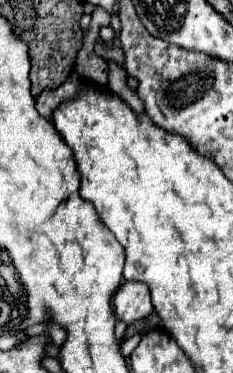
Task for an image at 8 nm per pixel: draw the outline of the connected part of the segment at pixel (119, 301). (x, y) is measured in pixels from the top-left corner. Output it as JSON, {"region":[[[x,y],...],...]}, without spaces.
{"region":[[[123,282],[112,299],[118,320],[130,324],[141,320],[153,312],[149,288],[145,282]]]}

